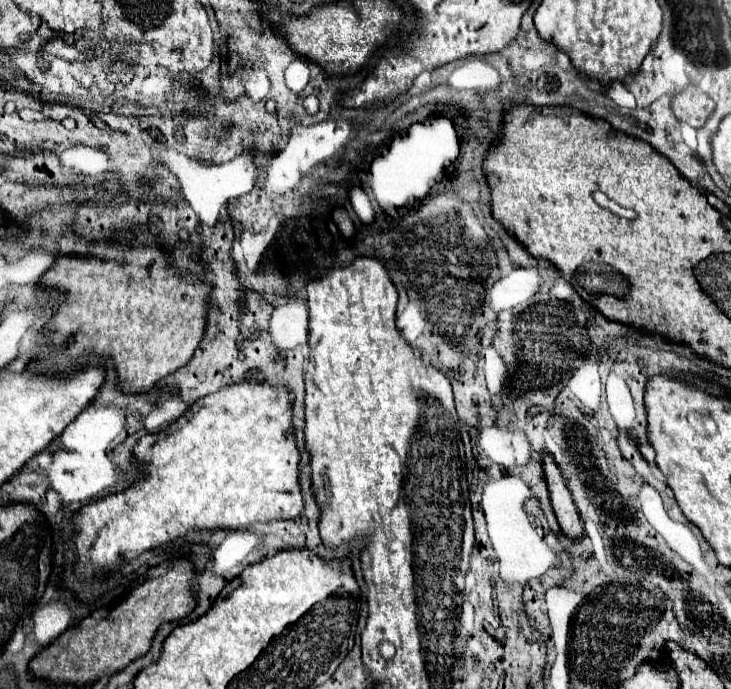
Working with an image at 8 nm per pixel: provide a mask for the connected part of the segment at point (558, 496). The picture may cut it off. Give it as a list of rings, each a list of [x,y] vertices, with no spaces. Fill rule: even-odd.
[[[545,454],[543,466],[545,466],[545,478],[547,478],[547,486],[551,492],[551,500],[553,500],[557,520],[559,520],[565,536],[579,540],[583,536],[583,522],[579,518],[579,512],[575,508],[571,492],[563,480],[563,474],[549,454]]]

